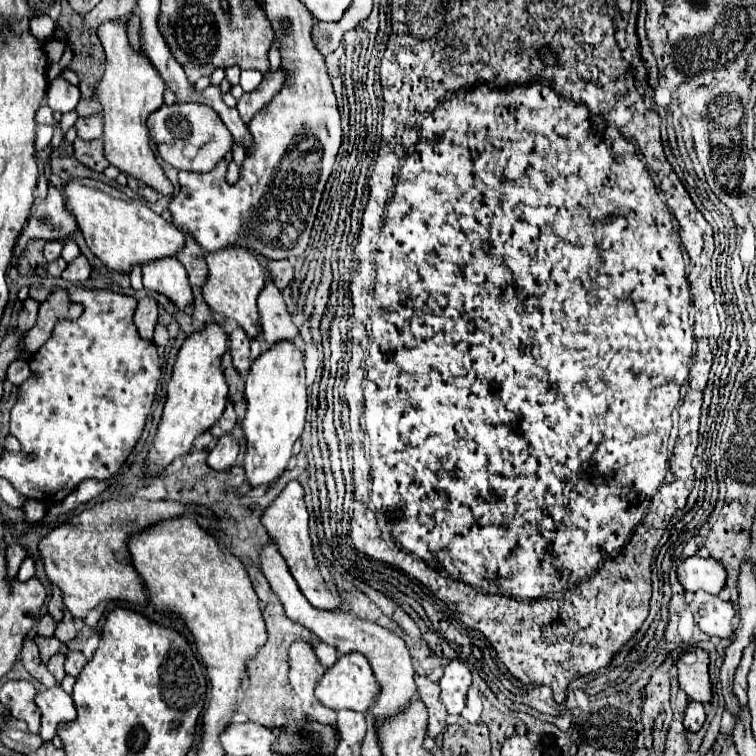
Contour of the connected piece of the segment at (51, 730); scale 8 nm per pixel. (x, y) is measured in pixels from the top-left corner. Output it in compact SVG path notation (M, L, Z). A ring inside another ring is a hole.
M58 685L52 689L46 689L44 693L36 695L36 705L42 713L42 727L40 737L48 739L56 735L56 727L62 721L76 719L76 707L72 697Z

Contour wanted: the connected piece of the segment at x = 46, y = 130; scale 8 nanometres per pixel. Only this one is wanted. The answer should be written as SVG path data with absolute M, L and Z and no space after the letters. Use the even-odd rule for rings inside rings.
M40 125L40 127L36 129L36 143L34 143L36 151L42 151L44 147L48 147L50 141L52 141L52 127Z

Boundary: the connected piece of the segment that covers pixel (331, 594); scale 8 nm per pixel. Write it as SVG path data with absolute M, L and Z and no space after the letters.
M290 481L284 491L272 501L272 505L266 509L264 517L262 517L262 525L266 527L268 535L272 537L272 541L276 543L280 555L284 557L292 577L296 579L302 595L310 601L310 605L322 609L322 611L336 611L336 609L344 609L344 603L340 601L338 593L326 587L324 575L320 573L318 561L314 557L312 551L312 539L310 539L310 531L308 531L308 511L304 505L304 489L300 487L298 481Z

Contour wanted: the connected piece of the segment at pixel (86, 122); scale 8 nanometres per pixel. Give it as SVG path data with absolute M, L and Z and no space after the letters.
M90 115L90 117L78 117L76 123L76 133L80 139L90 141L102 137L102 117L100 115Z

